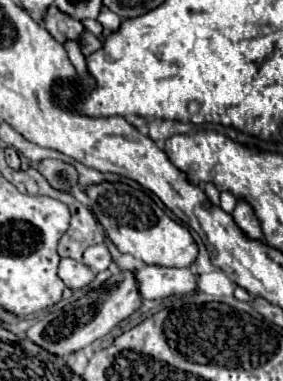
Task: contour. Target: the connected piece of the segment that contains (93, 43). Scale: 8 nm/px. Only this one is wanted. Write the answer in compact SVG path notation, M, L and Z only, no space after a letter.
M84 32L84 36L82 36L82 40L84 40L84 46L82 46L82 52L86 54L86 56L90 56L92 52L96 52L96 50L100 50L102 48L102 42L92 34L92 32Z

